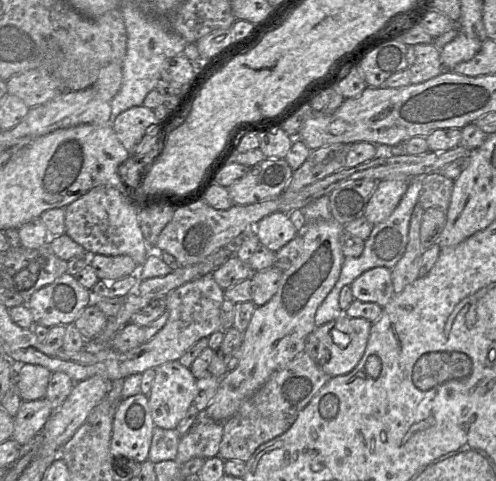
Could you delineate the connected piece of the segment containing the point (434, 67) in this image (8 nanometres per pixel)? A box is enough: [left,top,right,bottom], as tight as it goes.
[409,43,443,84]

